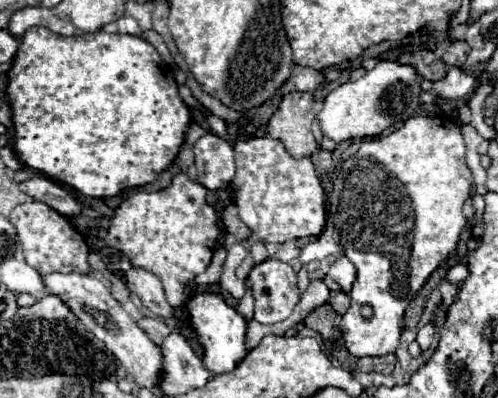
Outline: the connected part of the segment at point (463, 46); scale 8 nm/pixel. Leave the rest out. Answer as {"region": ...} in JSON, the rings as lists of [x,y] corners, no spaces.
{"region":[[[453,41],[453,43],[445,49],[445,53],[443,53],[443,61],[445,61],[447,65],[461,67],[461,65],[465,63],[469,51],[471,51],[471,47],[469,47],[465,41]]]}

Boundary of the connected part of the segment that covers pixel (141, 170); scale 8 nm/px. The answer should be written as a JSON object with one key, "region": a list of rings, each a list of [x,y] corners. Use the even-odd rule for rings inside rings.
{"region":[[[31,27],[25,37],[19,43],[19,51],[15,55],[15,63],[9,69],[9,99],[13,107],[13,125],[15,125],[15,155],[21,163],[27,167],[47,175],[53,181],[59,181],[63,185],[69,185],[77,191],[81,191],[87,197],[113,197],[119,195],[125,189],[131,187],[143,187],[147,183],[153,183],[161,171],[165,171],[175,157],[179,155],[179,149],[185,141],[185,133],[189,125],[193,123],[193,113],[191,109],[183,103],[177,91],[177,83],[173,79],[171,69],[161,61],[159,53],[155,51],[153,45],[149,45],[141,37],[133,35],[111,35],[105,31],[95,31],[95,33],[85,33],[77,37],[63,37],[57,35],[45,27]]]}

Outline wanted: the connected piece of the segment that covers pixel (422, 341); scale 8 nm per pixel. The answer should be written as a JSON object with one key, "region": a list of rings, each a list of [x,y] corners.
{"region":[[[425,325],[425,327],[419,329],[419,333],[417,333],[417,343],[419,343],[419,347],[421,347],[423,351],[429,349],[429,345],[431,345],[431,341],[433,341],[433,335],[435,335],[435,327],[433,327],[433,325]]]}

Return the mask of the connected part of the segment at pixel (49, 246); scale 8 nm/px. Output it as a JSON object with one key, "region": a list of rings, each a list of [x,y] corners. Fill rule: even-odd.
{"region":[[[39,201],[23,203],[13,209],[9,221],[17,229],[17,237],[23,245],[25,261],[31,267],[35,267],[41,275],[55,273],[55,271],[57,273],[71,273],[71,271],[89,273],[89,263],[87,263],[89,245],[85,243],[85,237],[77,229],[73,229],[73,225],[55,209]]]}

